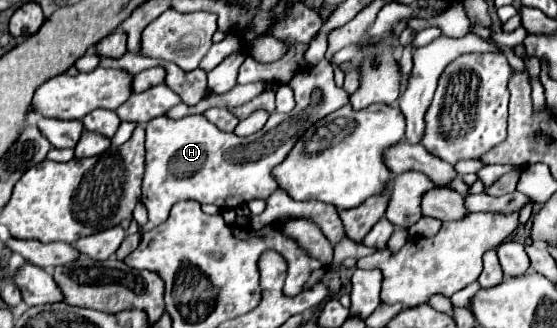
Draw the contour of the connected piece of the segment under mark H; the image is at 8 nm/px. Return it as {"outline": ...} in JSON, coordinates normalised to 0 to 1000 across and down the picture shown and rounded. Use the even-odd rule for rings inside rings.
{"outline":[[[587,180],[533,223],[522,247],[522,271],[530,277],[530,332],[519,345],[490,345],[472,393],[447,418],[404,405],[375,375],[368,351],[336,351],[325,363],[282,357],[268,369],[253,601],[253,616],[268,643],[268,674],[253,692],[253,710],[289,686],[318,613],[346,607],[361,625],[382,619],[393,637],[422,637],[451,607],[479,607],[497,576],[487,515],[515,479],[530,430],[566,369],[627,314],[623,277],[601,259],[598,198]]]}

